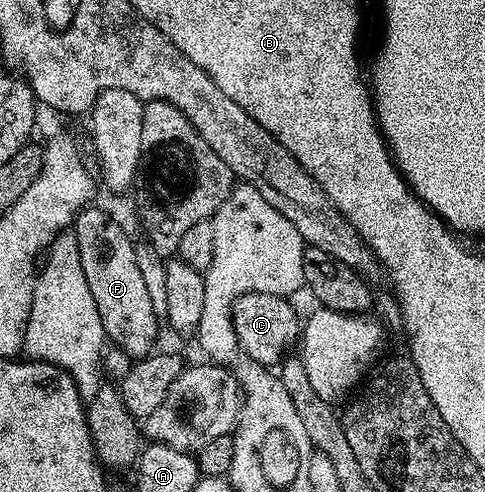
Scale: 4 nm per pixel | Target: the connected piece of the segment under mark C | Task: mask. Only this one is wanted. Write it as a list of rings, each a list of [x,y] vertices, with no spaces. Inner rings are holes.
[[[251,292],[242,294],[232,304],[232,325],[236,331],[236,341],[247,359],[265,366],[276,366],[285,359],[288,347],[302,336],[302,316],[296,313],[293,301],[286,296]]]

